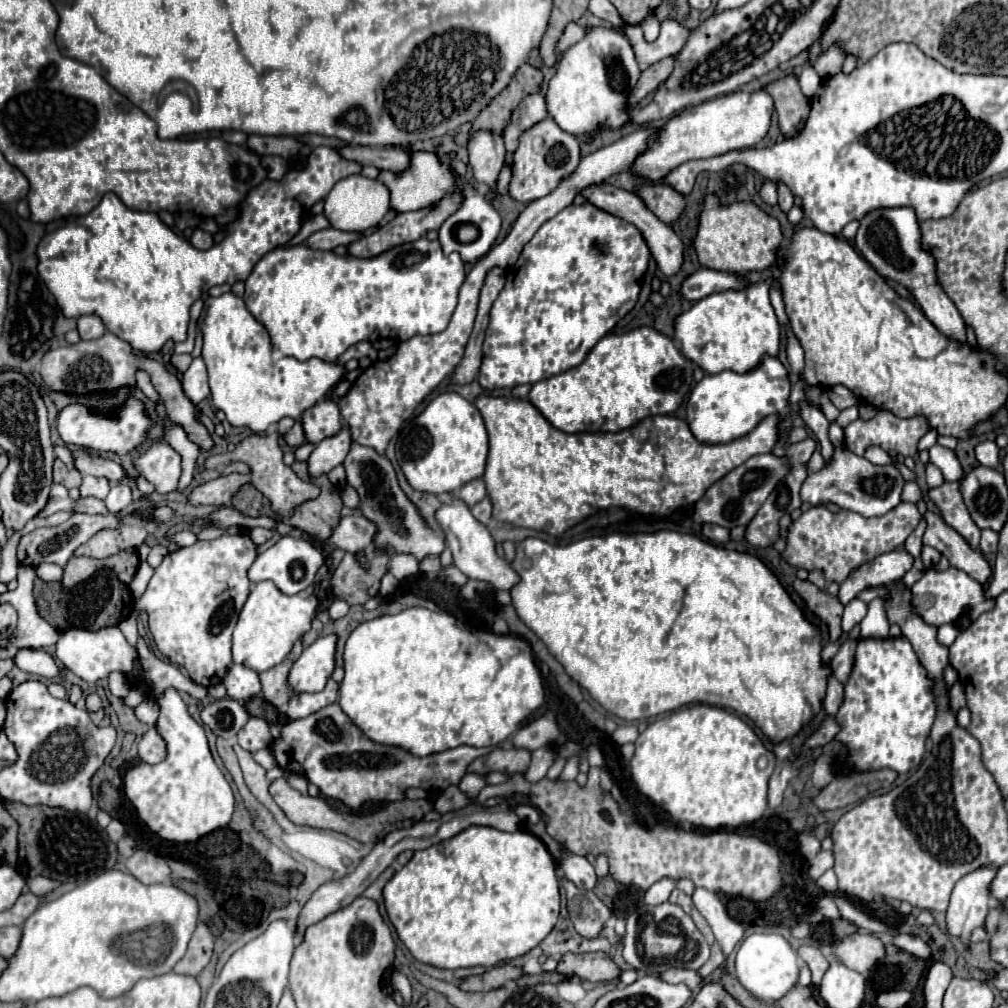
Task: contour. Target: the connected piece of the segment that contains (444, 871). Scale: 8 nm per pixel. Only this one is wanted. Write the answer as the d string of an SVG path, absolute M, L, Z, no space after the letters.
M469 827L461 833L457 833L455 837L435 843L423 851L415 851L411 861L399 869L385 885L383 889L383 901L385 901L385 911L389 921L393 923L399 939L403 941L403 945L411 951L411 955L427 965L435 965L441 969L457 969L457 967L475 967L475 965L483 965L483 967L493 967L501 961L507 959L515 959L525 955L527 951L531 951L533 947L537 947L553 929L553 925L557 923L559 917L559 881L555 875L555 859L551 857L551 853L547 851L547 847L543 845L541 839L537 839L535 835L527 833L527 831L515 831L515 833L505 833L493 827Z

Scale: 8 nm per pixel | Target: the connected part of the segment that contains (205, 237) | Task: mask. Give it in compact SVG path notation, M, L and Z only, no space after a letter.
M195 229L195 233L191 235L191 245L197 249L209 249L209 247L213 247L213 243L215 243L213 235L203 229Z

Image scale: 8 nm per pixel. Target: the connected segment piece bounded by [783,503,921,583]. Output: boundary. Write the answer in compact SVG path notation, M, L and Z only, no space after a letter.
M899 503L883 517L863 517L851 511L831 513L825 507L813 507L807 513L803 513L797 521L793 521L787 535L787 549L783 551L783 557L791 565L807 571L821 569L825 573L827 583L841 583L861 563L901 547L905 539L915 531L919 521L921 515L915 503Z

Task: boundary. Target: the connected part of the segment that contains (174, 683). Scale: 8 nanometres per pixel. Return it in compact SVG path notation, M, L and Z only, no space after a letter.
M139 637L139 643L137 643L137 649L139 649L139 659L141 659L141 665L143 665L143 671L145 671L145 683L151 687L151 693L155 697L163 697L163 693L169 687L175 687L177 691L185 691L195 699L203 699L207 695L207 689L203 685L197 685L195 681L185 677L175 665L157 659L147 649L147 645L143 643L141 637Z

